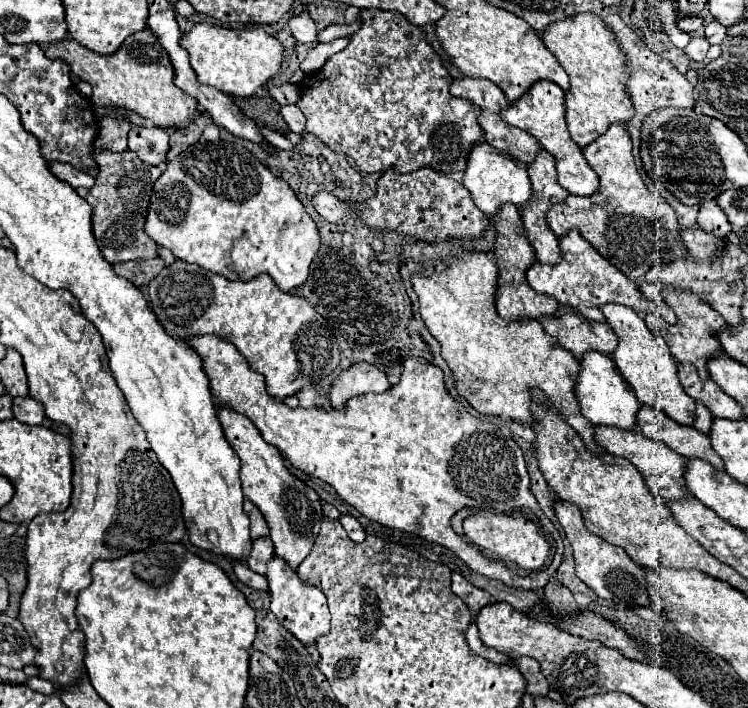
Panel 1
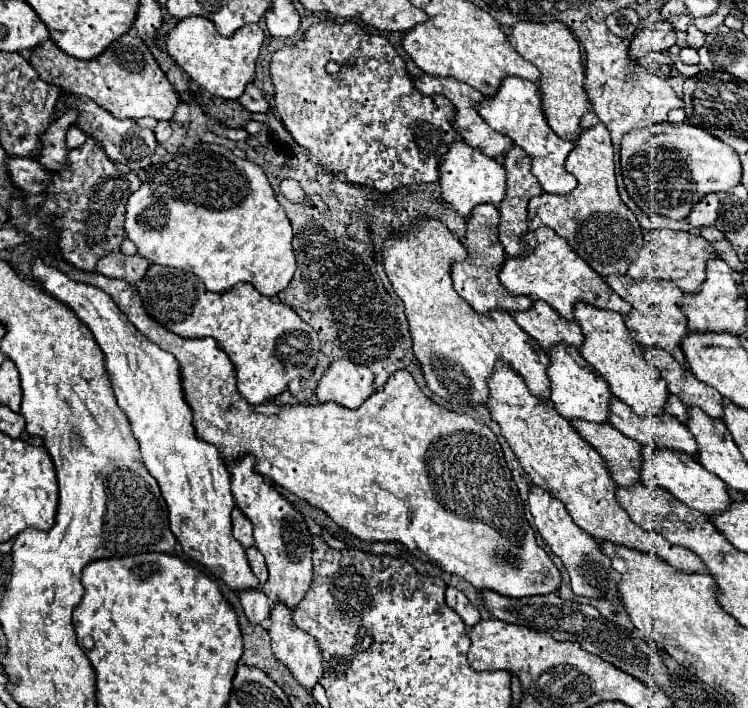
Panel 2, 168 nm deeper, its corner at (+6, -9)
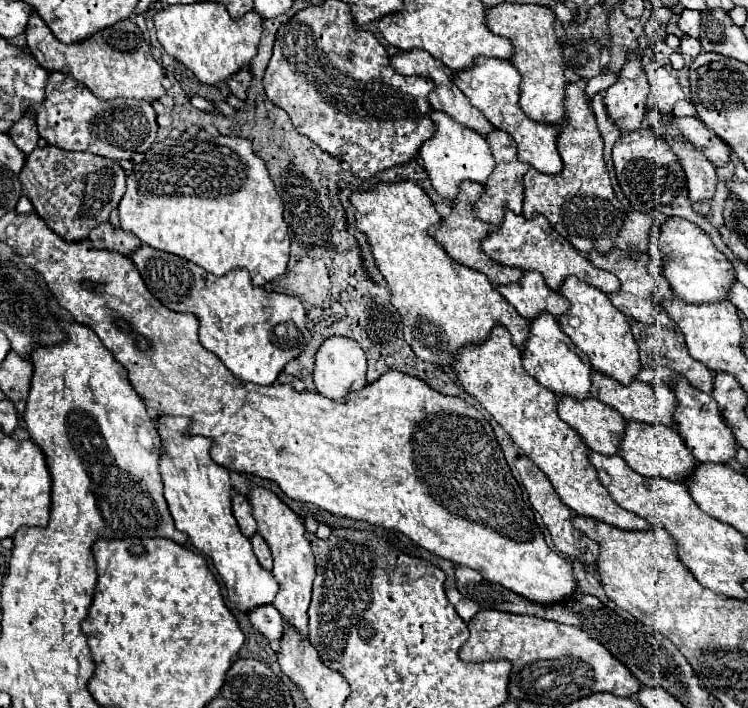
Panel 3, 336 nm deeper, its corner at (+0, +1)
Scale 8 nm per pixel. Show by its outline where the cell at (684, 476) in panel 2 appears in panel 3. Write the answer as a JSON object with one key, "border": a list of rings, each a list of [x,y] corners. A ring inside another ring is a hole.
{"border":[[[626,420],[624,438],[618,448],[618,456],[624,458],[624,462],[642,476],[662,476],[668,480],[684,480],[690,476],[696,460],[692,452],[684,446],[684,440],[678,436],[678,432],[664,424],[646,424],[636,420]]]}

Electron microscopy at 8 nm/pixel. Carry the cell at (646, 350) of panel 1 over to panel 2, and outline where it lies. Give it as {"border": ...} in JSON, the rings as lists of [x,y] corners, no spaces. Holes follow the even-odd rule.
{"border":[[[576,304],[574,314],[586,336],[580,352],[602,374],[612,394],[622,402],[626,402],[638,416],[662,414],[670,396],[668,386],[660,378],[660,372],[646,362],[642,346],[630,336],[628,328],[624,326],[624,316],[588,304]]]}

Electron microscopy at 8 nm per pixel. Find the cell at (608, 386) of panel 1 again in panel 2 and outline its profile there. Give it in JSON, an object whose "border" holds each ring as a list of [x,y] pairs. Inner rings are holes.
{"border":[[[558,344],[548,352],[552,366],[548,368],[548,376],[552,380],[552,404],[566,420],[588,420],[588,422],[608,422],[610,420],[610,398],[612,392],[604,378],[592,370],[592,366],[582,358],[580,350],[568,344]]]}

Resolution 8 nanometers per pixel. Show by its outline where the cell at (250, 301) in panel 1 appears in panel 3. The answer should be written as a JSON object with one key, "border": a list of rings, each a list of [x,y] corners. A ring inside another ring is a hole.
{"border":[[[142,244],[130,254],[148,290],[174,312],[192,312],[198,322],[198,336],[206,350],[220,356],[230,372],[242,382],[260,386],[274,384],[288,360],[296,358],[310,340],[306,312],[300,300],[288,294],[266,292],[250,284],[250,274],[242,268],[226,276],[212,276],[204,268]],[[278,328],[278,330],[274,330]]]}

